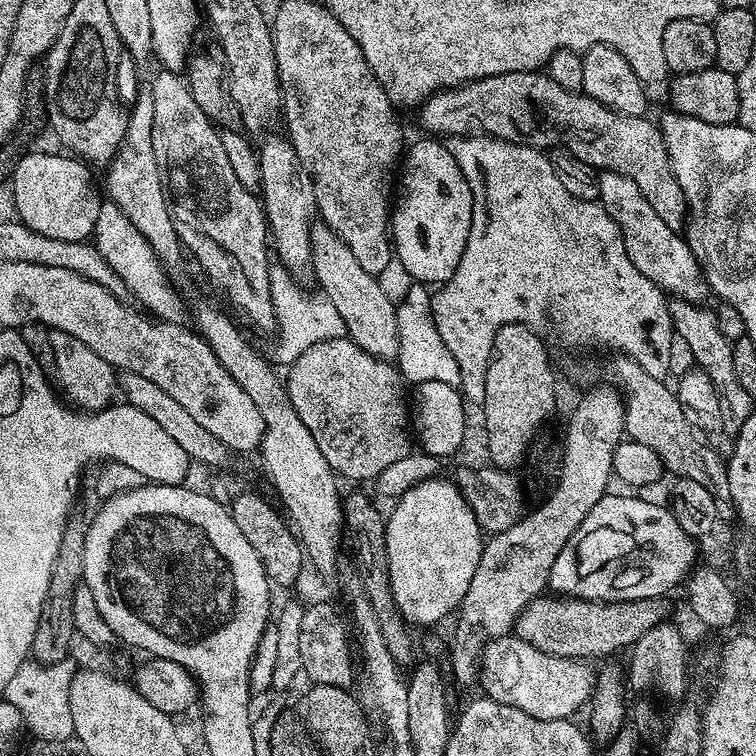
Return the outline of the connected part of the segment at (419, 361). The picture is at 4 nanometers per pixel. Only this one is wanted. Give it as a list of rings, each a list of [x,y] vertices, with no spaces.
[[[416,282],[409,287],[406,298],[396,304],[398,318],[398,350],[395,359],[398,371],[409,385],[419,386],[422,382],[446,382],[456,386],[460,383],[460,367],[454,362],[454,354],[446,350],[438,326],[434,326],[432,313],[432,292],[425,285]]]

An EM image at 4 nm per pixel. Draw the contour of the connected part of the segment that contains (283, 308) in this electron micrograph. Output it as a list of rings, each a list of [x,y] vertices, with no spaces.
[[[276,266],[271,269],[272,281],[272,305],[276,315],[276,328],[280,337],[276,340],[276,349],[273,350],[271,359],[277,365],[291,366],[310,346],[327,340],[343,340],[346,333],[342,314],[334,310],[334,306],[319,291],[307,292],[299,288],[297,277],[294,277],[283,266]]]

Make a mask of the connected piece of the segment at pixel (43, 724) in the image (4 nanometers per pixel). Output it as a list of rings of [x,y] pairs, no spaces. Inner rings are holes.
[[[27,659],[18,670],[14,670],[14,678],[6,682],[6,690],[2,694],[3,699],[10,701],[14,706],[18,706],[18,714],[22,714],[25,729],[32,732],[37,741],[47,742],[53,746],[60,746],[63,740],[72,740],[74,732],[73,715],[70,712],[70,684],[72,677],[76,675],[77,665],[72,665],[71,659],[63,660],[57,664],[40,664],[34,659]]]

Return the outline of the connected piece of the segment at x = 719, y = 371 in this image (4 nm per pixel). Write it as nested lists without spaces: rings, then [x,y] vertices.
[[[673,299],[669,303],[672,331],[677,337],[684,339],[688,352],[693,356],[695,367],[701,368],[714,382],[714,390],[718,394],[718,406],[724,411],[724,431],[739,432],[742,422],[750,418],[754,411],[754,399],[742,388],[738,382],[738,375],[734,372],[734,354],[732,353],[733,341],[727,340],[718,330],[716,314],[711,307],[703,303],[691,304],[688,300]]]

